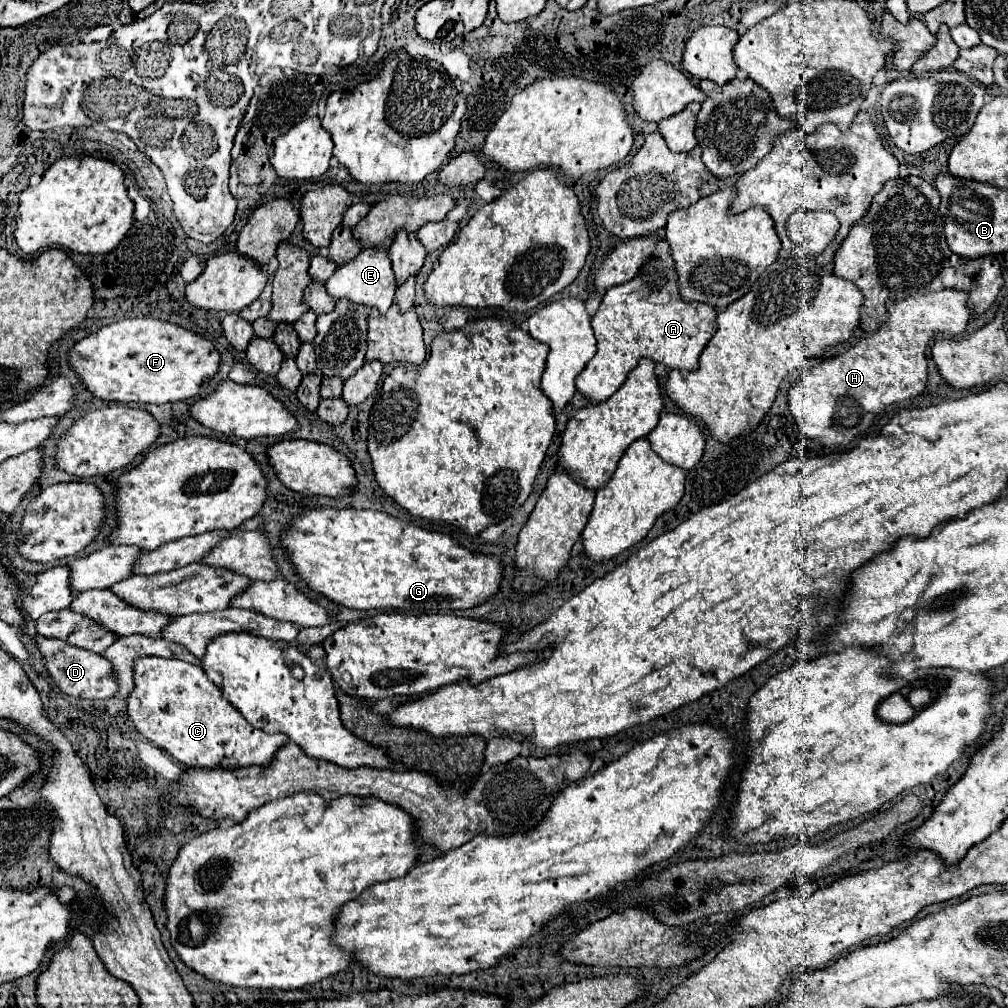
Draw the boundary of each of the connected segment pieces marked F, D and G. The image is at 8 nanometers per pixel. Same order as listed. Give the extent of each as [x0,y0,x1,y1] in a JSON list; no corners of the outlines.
[[70,317,220,403],[36,635,118,699],[282,509,504,613]]

